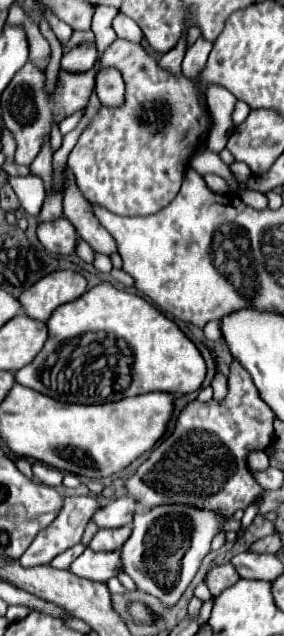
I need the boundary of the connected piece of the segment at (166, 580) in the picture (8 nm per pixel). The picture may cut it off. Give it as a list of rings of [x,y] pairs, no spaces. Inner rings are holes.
[[[163,505],[147,513],[137,511],[133,533],[121,547],[121,569],[135,581],[139,591],[159,597],[167,607],[175,605],[195,577],[201,559],[211,551],[211,539],[225,519],[189,505]]]

